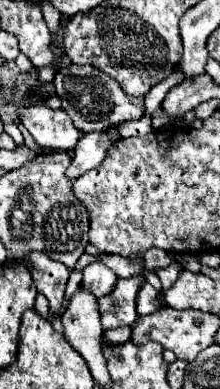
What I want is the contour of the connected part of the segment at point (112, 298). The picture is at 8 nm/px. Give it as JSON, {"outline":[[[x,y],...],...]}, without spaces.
{"outline":[[[132,277],[132,279],[120,279],[116,289],[106,295],[100,297],[100,315],[102,315],[102,327],[104,329],[116,329],[116,327],[124,327],[124,325],[134,325],[138,319],[136,313],[136,293],[140,291],[140,287],[144,285],[144,277]]]}

